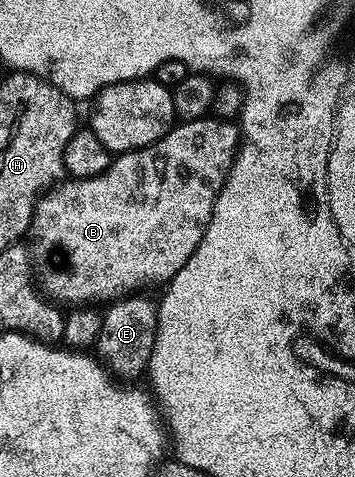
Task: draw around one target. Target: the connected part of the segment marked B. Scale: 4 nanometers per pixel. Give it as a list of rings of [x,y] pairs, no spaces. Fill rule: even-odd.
[[[203,118],[185,120],[177,123],[164,137],[150,146],[140,148],[137,152],[119,153],[113,159],[112,165],[102,174],[98,174],[94,178],[86,178],[85,180],[69,179],[66,183],[55,187],[52,191],[42,196],[37,201],[36,213],[32,216],[32,227],[30,229],[32,244],[30,243],[30,251],[34,261],[34,272],[38,277],[39,283],[42,285],[43,291],[53,301],[61,302],[60,300],[65,300],[68,306],[84,306],[89,302],[100,302],[96,300],[106,300],[105,302],[117,301],[121,297],[131,296],[139,290],[144,290],[147,284],[167,285],[168,281],[174,278],[174,274],[178,274],[178,270],[182,270],[182,266],[186,266],[186,262],[190,258],[190,254],[194,254],[198,242],[202,242],[219,194],[223,191],[229,174],[232,173],[236,153],[241,144],[241,125],[233,122],[231,119]]]

